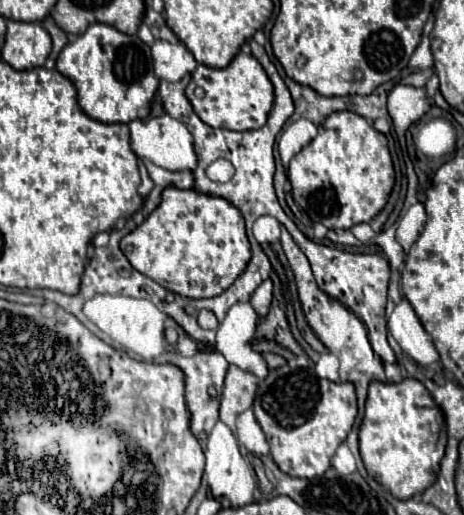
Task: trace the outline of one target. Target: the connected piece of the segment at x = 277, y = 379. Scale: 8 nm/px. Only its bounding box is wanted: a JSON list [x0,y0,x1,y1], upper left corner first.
[254,368,356,478]

